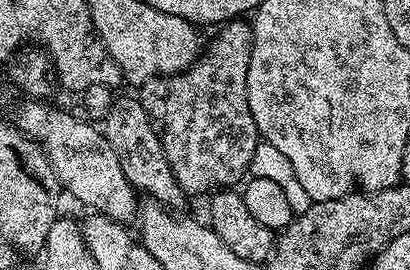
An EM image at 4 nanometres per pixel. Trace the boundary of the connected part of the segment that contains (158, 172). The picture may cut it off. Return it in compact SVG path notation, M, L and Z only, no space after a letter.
M116 97L102 121L101 132L110 147L113 148L114 155L121 164L121 170L131 186L140 193L145 192L146 197L158 202L159 205L173 212L179 211L178 209L187 201L187 196L177 184L172 169L169 168L168 158L164 154L158 131L145 112L144 106L140 104L138 97Z

